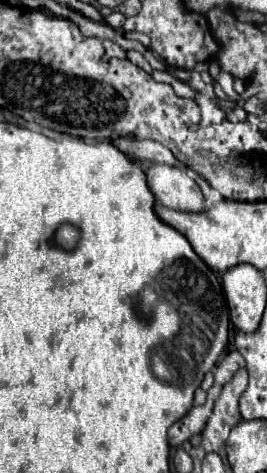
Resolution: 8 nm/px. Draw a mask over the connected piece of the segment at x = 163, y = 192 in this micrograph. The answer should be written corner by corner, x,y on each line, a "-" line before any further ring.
152,165
148,171
148,187
154,199
174,211
198,213
204,209
204,199
194,183
180,167

